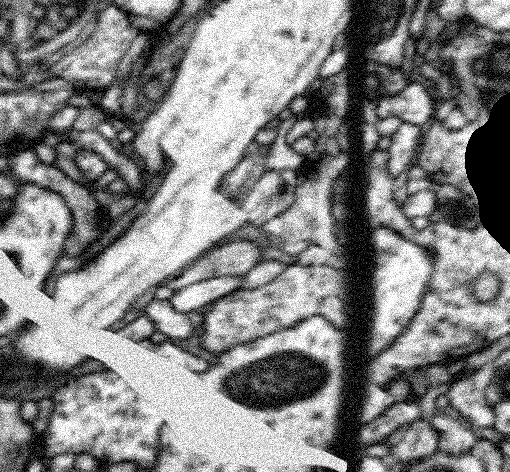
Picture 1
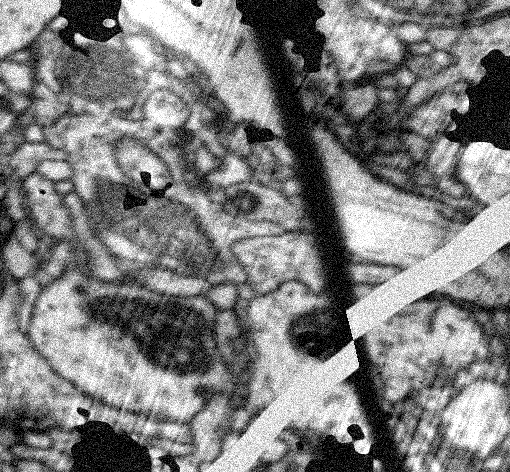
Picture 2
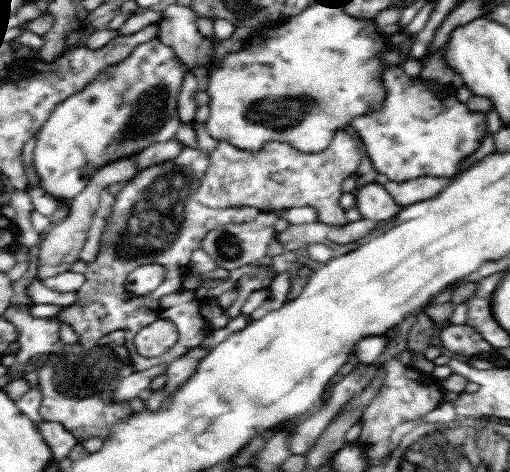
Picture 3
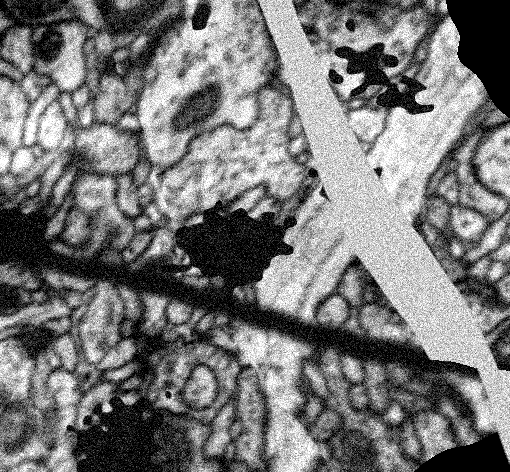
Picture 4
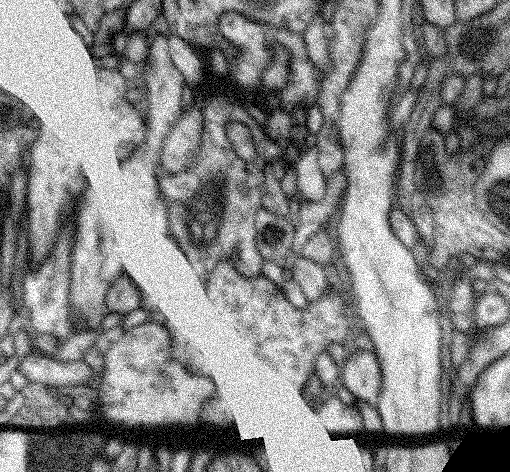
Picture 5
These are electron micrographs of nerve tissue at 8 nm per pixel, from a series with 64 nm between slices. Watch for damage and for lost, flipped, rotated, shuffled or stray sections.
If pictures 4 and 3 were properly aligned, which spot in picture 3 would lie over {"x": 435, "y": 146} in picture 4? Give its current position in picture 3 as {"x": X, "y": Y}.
{"x": 469, "y": 258}

